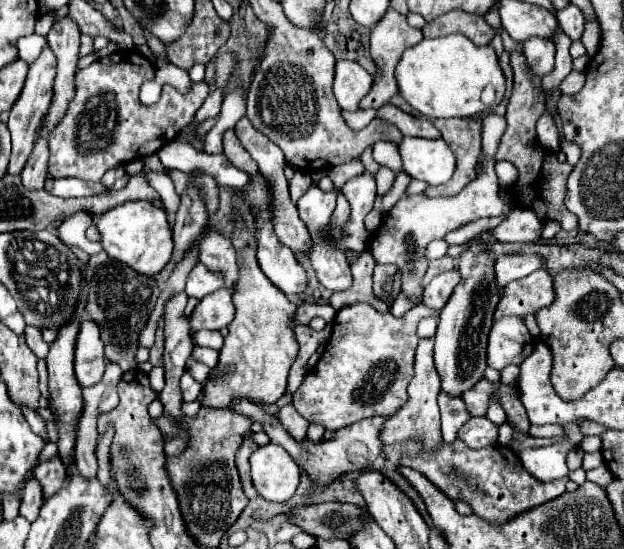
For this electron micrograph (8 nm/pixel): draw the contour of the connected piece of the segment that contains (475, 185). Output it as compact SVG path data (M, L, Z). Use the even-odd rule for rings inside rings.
M487 114L487 118L483 120L483 152L487 154L485 156L485 162L483 162L483 174L477 176L471 184L467 184L457 196L451 196L451 198L425 198L423 194L417 194L417 196L401 196L401 200L387 212L385 220L381 222L377 234L371 238L371 244L369 244L369 250L373 252L373 258L375 262L381 262L381 264L395 264L399 270L401 270L401 290L407 292L409 296L415 296L415 298L421 298L421 278L427 270L427 262L425 262L425 246L435 240L435 238L443 238L447 232L463 226L463 224L469 224L469 222L475 222L479 218L493 218L493 216L501 216L501 218L507 218L511 214L511 206L507 206L501 198L499 198L499 184L497 184L497 176L495 176L495 160L493 160L493 154L497 150L497 144L501 140L505 132L505 118L503 116L497 116L497 114Z

